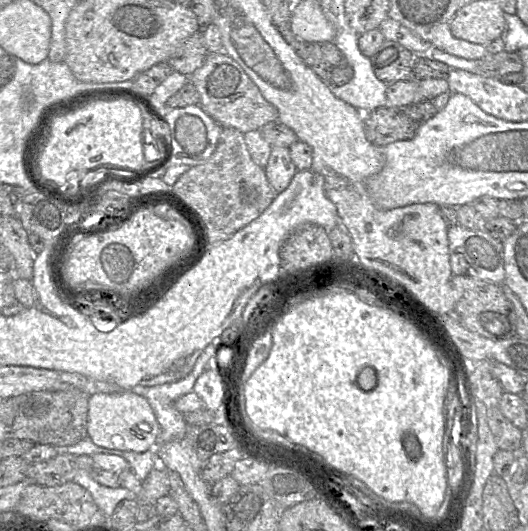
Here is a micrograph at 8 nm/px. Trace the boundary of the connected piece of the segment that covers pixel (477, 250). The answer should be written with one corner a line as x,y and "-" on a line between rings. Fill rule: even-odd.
459,224
448,227
450,265
453,275
470,275
483,281
502,284
505,280
503,244
486,231
467,229

